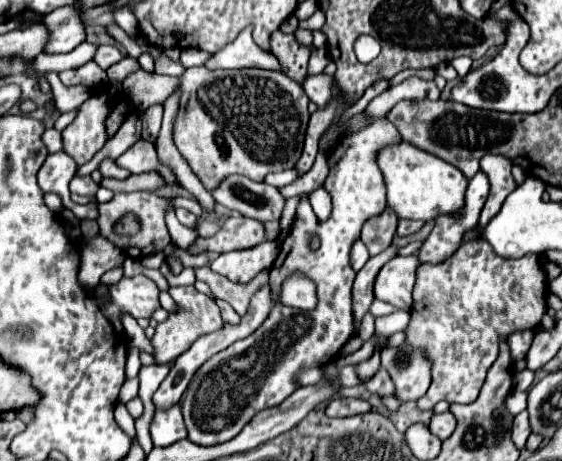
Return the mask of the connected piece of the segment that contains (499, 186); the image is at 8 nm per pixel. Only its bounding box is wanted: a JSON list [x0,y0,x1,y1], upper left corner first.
[479,155,517,227]

